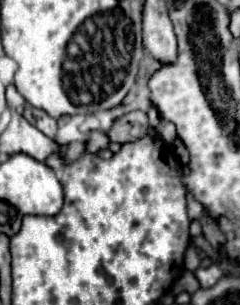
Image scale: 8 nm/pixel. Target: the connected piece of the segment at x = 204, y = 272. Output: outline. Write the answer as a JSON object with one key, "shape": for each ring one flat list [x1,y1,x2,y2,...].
{"shape":[[210,265,210,267,206,267,206,269,200,267,200,269,196,271,196,277,198,277,198,281,200,281,202,287,212,287,212,285,216,285,222,275,224,275,224,273,222,273,222,269,220,269,218,265]]}

